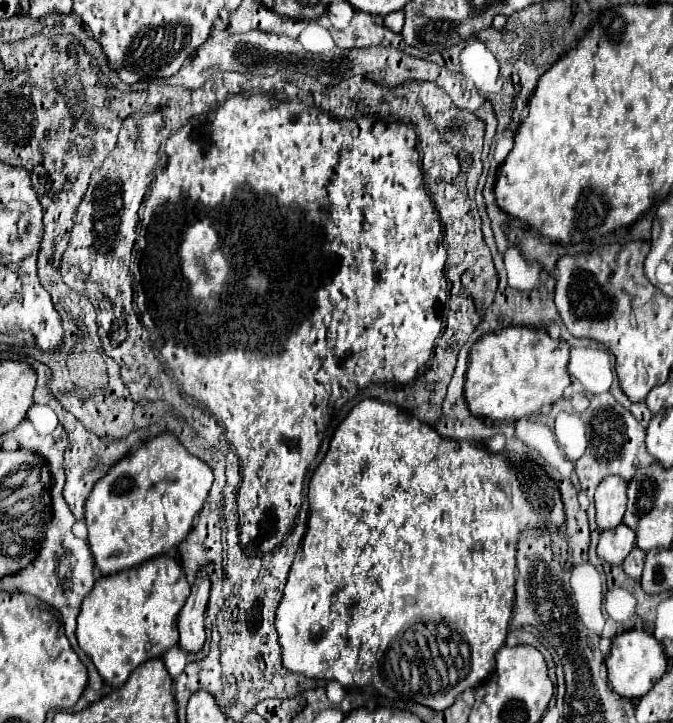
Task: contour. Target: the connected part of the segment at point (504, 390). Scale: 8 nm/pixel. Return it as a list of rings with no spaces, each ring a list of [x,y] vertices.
[[[510,326],[484,334],[470,350],[464,396],[470,412],[490,420],[518,420],[554,404],[570,386],[566,372],[570,348],[564,340],[552,340],[546,332]]]

